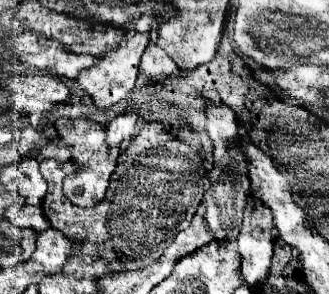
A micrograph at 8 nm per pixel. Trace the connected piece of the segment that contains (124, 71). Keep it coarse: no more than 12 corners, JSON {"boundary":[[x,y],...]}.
{"boundary":[[149,32],[125,44],[79,74],[79,88],[97,108],[111,108],[137,82]]}

